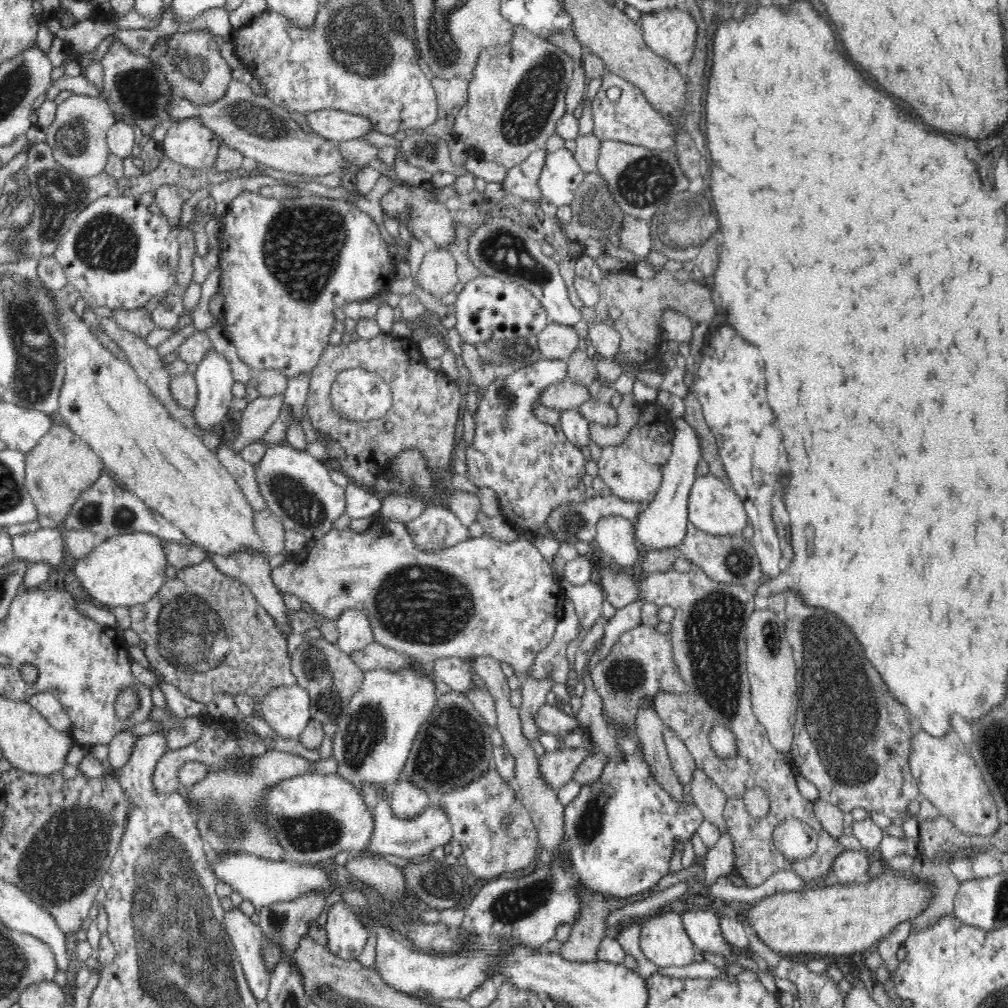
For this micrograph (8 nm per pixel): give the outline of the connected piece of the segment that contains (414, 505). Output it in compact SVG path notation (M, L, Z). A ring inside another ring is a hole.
M382 494L382 508L380 508L379 516L381 519L406 524L418 518L428 505L430 504L426 504L426 501L416 495Z

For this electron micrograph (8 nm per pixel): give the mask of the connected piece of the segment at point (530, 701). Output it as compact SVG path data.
M532 677L522 679L522 706L519 708L519 714L523 723L524 735L530 739L530 742L537 741L541 732L534 723L534 714L538 713L543 704L546 704L546 694L554 688L554 684L552 679L538 680Z

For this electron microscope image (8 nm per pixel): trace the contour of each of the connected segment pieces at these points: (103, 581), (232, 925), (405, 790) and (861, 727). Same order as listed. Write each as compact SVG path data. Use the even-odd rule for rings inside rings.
M131 532L99 540L84 557L77 559L74 574L82 588L86 589L98 605L132 607L152 601L167 582L168 557L161 538L144 533Z
M236 907L224 912L224 926L226 934L236 949L253 996L259 1002L266 1000L270 974L268 974L264 957L262 957L264 936L261 928Z
M402 779L392 792L392 813L408 819L418 816L430 804L428 793L418 785L410 783L408 779Z
M795 590L784 593L787 597L785 631L793 651L797 678L791 762L798 767L800 775L816 785L818 798L838 806L842 812L864 808L880 812L895 822L900 821L908 815L908 804L919 798L919 786L909 767L913 733L904 706L888 693L888 686L884 685L874 665L864 658L864 648L840 618L826 610L807 606ZM890 748L896 750L896 756L876 756L878 752L888 754Z

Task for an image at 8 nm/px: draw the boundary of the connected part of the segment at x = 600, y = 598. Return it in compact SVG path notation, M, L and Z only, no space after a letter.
M596 578L586 582L584 586L572 586L566 579L561 580L559 584L565 591L567 599L574 604L580 620L578 632L585 636L588 630L603 616L602 607L606 600L605 591L599 586Z

